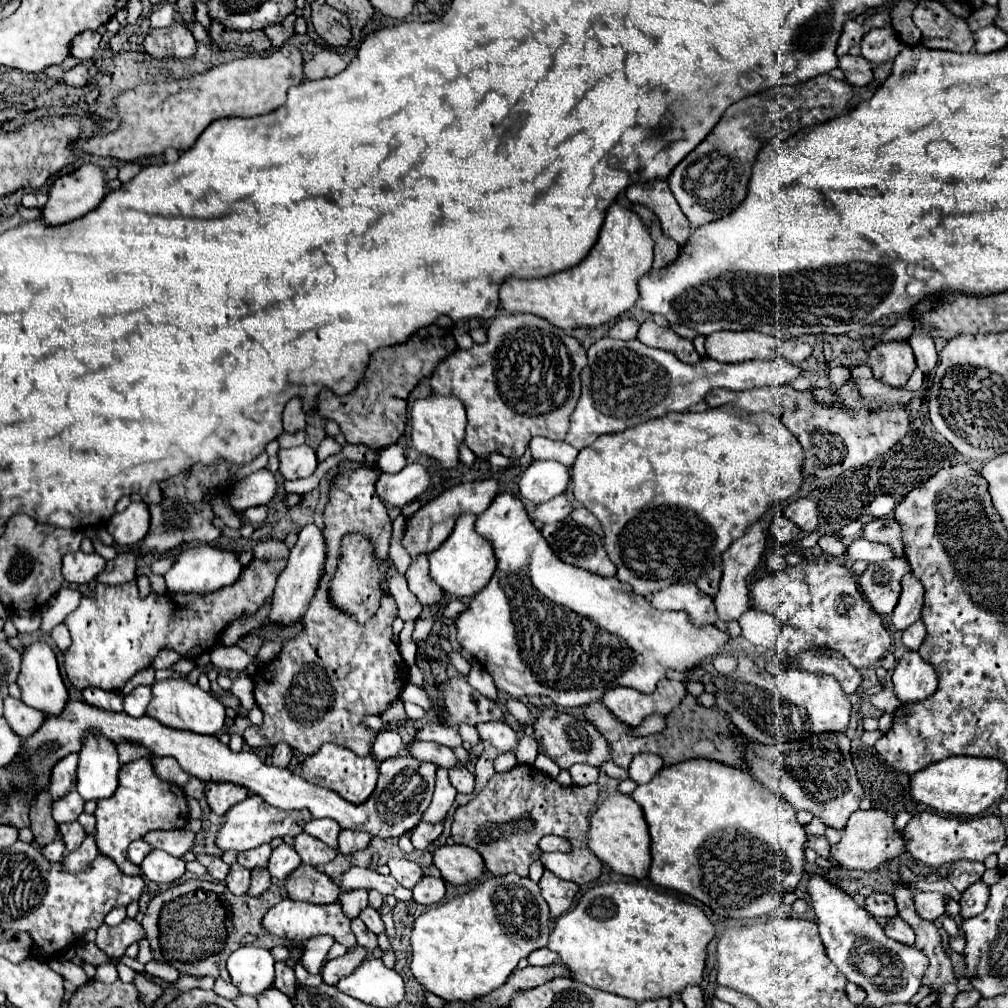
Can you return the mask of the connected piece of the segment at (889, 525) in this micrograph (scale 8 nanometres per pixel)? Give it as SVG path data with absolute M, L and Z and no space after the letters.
M877 518L863 528L863 538L865 540L885 544L895 552L895 556L905 558L905 548L903 548L903 538L901 536L903 536L903 528L893 518Z

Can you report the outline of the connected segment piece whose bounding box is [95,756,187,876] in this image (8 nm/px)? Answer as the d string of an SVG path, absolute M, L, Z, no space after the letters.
M143 756L119 770L119 786L115 794L107 800L97 802L97 848L101 854L109 856L125 874L141 876L141 868L127 858L127 846L143 838L151 830L173 830L187 824L187 798L179 786L161 780L151 768L151 758Z

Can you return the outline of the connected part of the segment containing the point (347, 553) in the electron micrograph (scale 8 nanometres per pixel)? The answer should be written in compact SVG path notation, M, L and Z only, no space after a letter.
M355 534L347 536L343 540L343 556L341 556L339 568L335 572L335 578L329 584L331 600L335 600L335 604L339 604L341 610L353 614L363 624L379 608L381 584L385 580L385 572L387 572L387 566L383 566L383 562L375 562L373 548L365 538Z

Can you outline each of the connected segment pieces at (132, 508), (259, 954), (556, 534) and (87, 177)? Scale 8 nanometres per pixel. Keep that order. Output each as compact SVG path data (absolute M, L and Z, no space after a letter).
M131 502L121 514L111 516L105 524L109 534L113 536L115 544L119 546L133 546L149 530L149 510L145 502Z
M243 946L235 950L227 958L227 970L231 974L231 982L243 992L251 996L259 996L263 990L273 986L275 958L269 950L257 946Z
M571 520L545 524L541 534L549 542L551 550L567 564L585 568L601 576L615 576L617 568L609 560L601 536L593 534L589 528L579 526Z
M93 162L83 164L75 172L65 174L53 182L53 186L49 190L49 202L43 208L43 220L47 224L65 224L65 222L71 222L75 218L81 218L103 202L107 190L109 190L109 186L107 186L103 168L99 168Z

